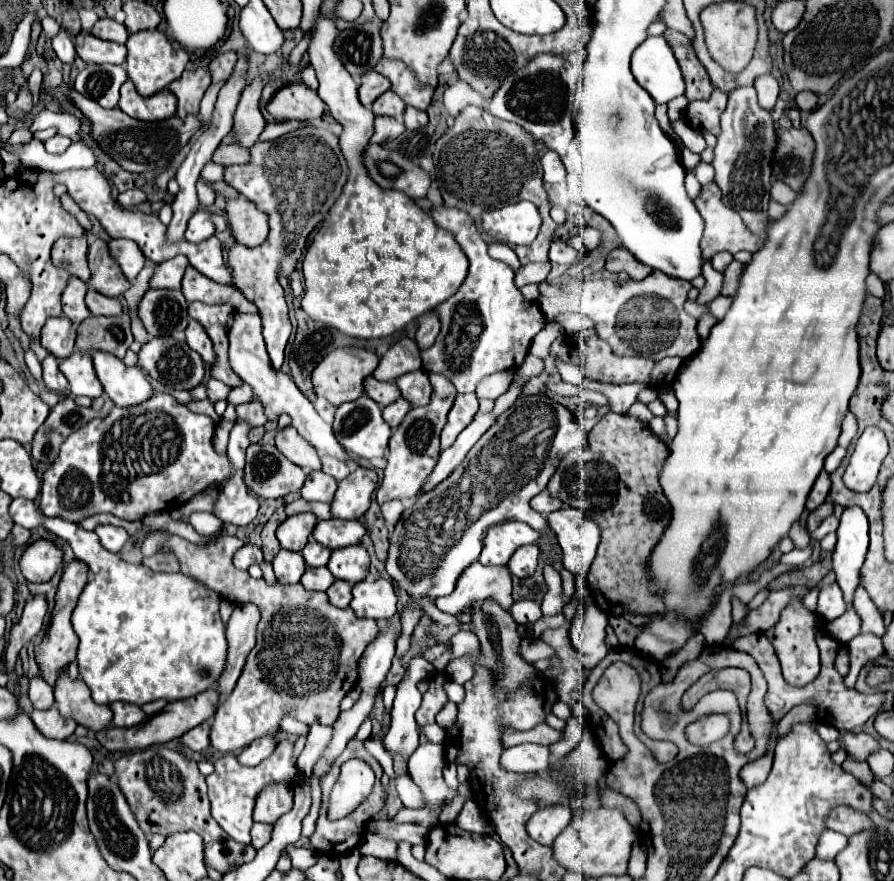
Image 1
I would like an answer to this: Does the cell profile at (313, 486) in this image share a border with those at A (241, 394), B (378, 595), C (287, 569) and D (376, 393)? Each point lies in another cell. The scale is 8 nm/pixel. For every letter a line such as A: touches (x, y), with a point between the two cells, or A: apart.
A: apart
B: apart
C: apart
D: apart

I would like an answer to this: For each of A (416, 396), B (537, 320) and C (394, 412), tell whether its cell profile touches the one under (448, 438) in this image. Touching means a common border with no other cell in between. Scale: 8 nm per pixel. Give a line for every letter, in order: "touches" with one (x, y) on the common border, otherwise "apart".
A: apart
B: touches (466, 392)
C: apart

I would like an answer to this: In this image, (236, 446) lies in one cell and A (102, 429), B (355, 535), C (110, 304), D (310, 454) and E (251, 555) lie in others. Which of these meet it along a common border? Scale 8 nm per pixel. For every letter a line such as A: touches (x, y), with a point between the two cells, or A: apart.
A: touches (231, 465)
B: apart
C: apart
D: apart
E: apart

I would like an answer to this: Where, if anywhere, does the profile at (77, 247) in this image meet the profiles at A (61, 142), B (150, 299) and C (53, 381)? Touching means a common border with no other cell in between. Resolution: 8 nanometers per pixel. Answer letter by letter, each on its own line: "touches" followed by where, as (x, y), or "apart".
A: apart
B: apart
C: apart

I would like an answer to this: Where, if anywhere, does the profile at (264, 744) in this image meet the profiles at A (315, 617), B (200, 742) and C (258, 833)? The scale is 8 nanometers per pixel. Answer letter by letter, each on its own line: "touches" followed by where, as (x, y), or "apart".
A: touches (257, 739)
B: apart
C: apart

